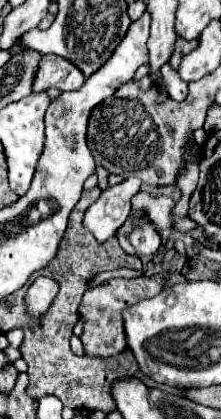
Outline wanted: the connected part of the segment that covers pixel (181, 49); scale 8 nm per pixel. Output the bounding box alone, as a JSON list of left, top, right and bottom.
[170,36,198,70]

